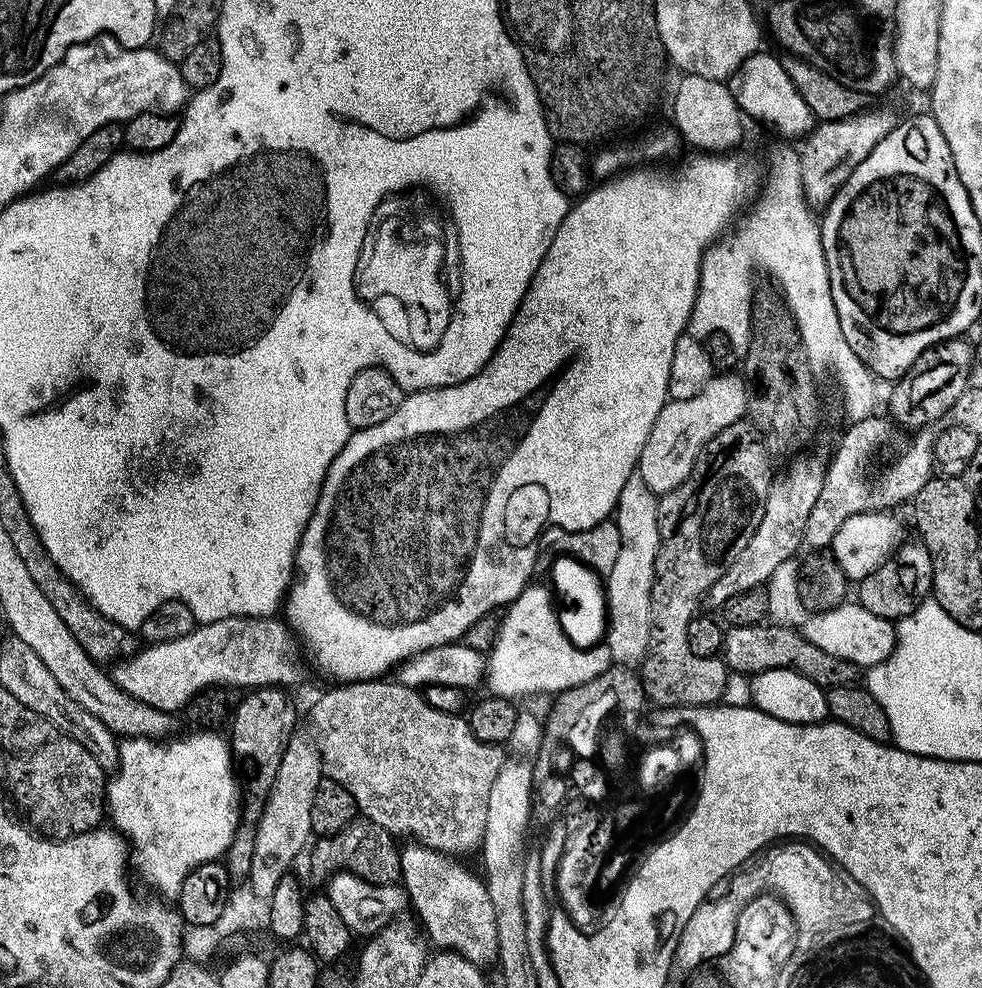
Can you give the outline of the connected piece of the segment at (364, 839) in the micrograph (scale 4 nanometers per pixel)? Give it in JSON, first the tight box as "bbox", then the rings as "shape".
{"bbox":[312,818,400,884],"shape":[[[363,818],[347,824],[333,836],[317,839],[312,850],[312,876],[320,882],[338,872],[352,872],[371,884],[395,884],[400,880],[400,848],[397,841],[382,826]]]}

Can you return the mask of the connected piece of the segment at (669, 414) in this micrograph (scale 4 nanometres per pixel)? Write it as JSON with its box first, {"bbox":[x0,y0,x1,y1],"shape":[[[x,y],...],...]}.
{"bbox":[639,372,749,496],"shape":[[[736,372],[713,375],[693,398],[668,401],[659,411],[647,436],[647,444],[640,455],[639,476],[658,496],[672,492],[689,477],[705,445],[726,427],[739,423],[749,408],[747,381]]]}

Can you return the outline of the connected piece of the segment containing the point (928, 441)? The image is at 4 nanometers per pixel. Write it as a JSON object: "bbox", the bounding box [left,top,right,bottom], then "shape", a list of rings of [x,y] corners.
{"bbox":[804,414,937,550],"shape":[[[873,414],[866,419],[849,423],[832,460],[830,458],[827,463],[828,468],[823,478],[821,493],[814,502],[814,509],[810,512],[804,531],[804,544],[812,547],[812,550],[827,549],[838,528],[850,516],[862,512],[892,510],[895,509],[895,504],[900,504],[903,500],[911,501],[933,475],[932,447],[937,433],[931,427],[926,427],[919,429],[913,435],[916,437],[909,442],[908,449],[885,472],[880,472],[877,476],[868,476],[868,464],[876,452],[876,447],[888,440],[889,421],[879,420],[878,417],[879,415]]]}

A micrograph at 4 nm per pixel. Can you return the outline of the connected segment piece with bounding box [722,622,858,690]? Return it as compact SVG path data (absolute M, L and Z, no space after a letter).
M765 622L741 628L729 627L723 633L722 659L733 672L755 674L768 670L790 670L802 674L825 690L837 688L843 684L856 684L858 669L855 664L846 662L846 658L834 658L826 650L814 646L814 642L805 640L803 631L783 628L780 624Z

